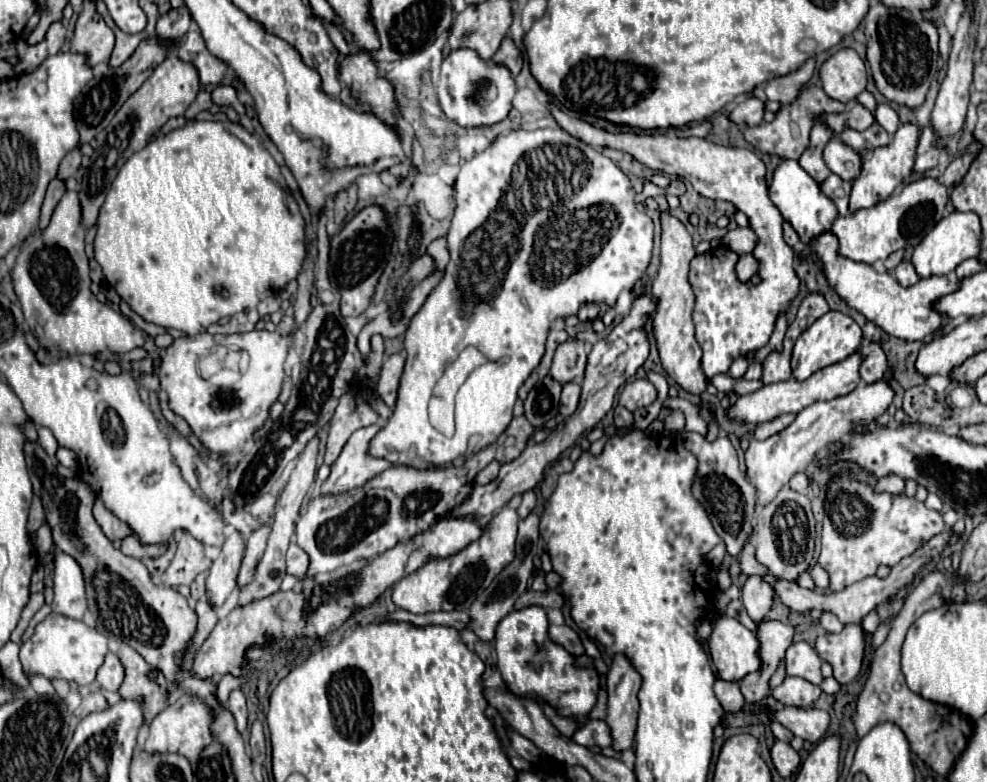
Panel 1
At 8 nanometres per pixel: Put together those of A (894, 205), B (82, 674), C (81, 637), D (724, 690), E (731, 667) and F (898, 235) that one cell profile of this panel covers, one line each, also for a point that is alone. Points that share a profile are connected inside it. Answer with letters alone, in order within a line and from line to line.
A F
B C
D
E

